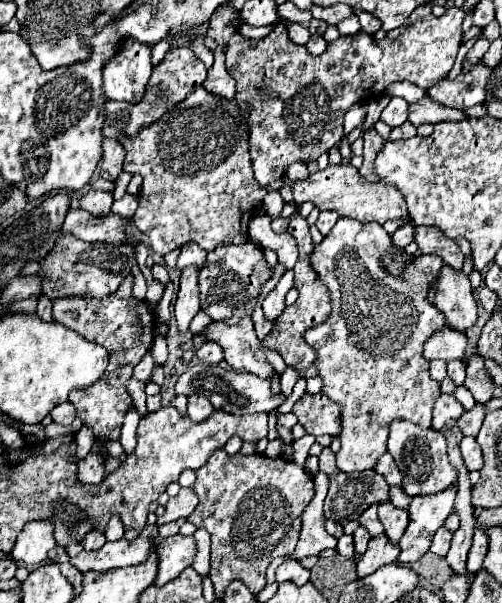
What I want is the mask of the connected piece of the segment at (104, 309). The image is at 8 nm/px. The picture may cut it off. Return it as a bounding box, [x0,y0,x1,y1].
[54,275,156,439]

